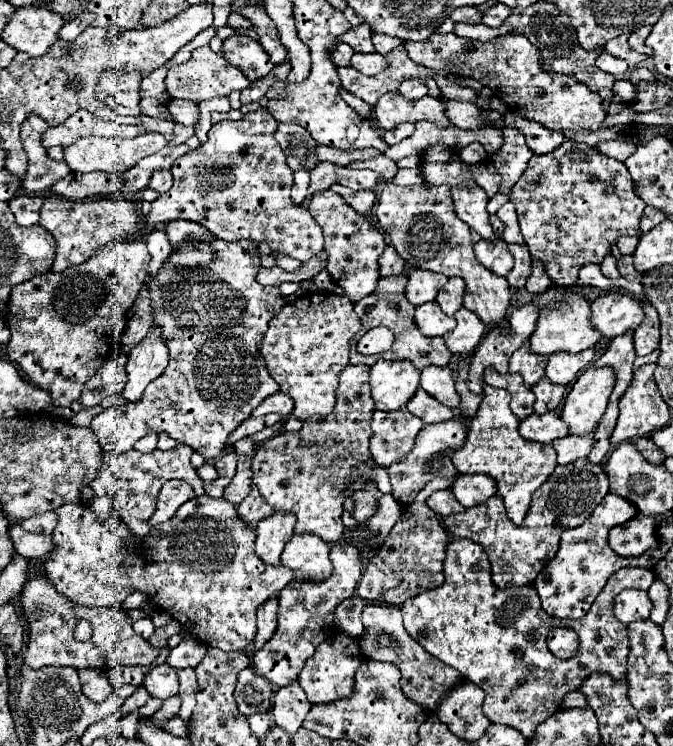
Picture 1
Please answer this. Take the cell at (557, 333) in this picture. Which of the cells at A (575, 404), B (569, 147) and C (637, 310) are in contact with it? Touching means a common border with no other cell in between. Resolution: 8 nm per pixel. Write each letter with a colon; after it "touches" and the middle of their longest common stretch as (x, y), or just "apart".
A: apart
B: touches (563, 287)
C: touches (591, 322)

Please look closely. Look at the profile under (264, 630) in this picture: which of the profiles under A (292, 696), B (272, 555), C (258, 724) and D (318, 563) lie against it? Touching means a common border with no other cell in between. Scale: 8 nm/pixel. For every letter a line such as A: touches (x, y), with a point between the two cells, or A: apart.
A: apart
B: apart
C: apart
D: apart

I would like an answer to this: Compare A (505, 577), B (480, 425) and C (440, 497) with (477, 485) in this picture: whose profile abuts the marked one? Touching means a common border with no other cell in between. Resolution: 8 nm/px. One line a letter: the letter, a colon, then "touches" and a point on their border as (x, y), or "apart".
A: touches (481, 503)
B: touches (483, 473)
C: touches (457, 498)

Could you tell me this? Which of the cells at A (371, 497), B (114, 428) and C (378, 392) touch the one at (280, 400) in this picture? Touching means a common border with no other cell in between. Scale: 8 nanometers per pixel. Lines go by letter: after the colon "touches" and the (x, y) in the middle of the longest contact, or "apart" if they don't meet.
A: apart
B: touches (263, 400)
C: apart

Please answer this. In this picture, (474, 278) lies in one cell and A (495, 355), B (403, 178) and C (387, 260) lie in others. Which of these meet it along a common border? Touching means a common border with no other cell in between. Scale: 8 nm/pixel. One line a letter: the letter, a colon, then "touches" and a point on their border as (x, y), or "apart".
A: touches (506, 318)
B: touches (407, 185)
C: touches (398, 254)

